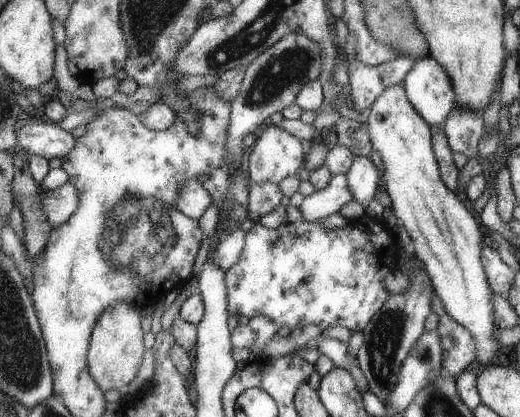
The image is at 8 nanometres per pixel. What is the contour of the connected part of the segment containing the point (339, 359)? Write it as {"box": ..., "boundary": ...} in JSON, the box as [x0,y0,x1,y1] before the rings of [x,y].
{"box":[316,338,368,394],"boundary":[[[320,338],[317,340],[316,349],[320,355],[326,356],[334,367],[346,370],[352,376],[352,380],[356,382],[356,386],[358,386],[358,390],[362,394],[368,392],[368,380],[366,380],[366,376],[362,374],[362,370],[358,367],[356,356],[349,356],[347,351],[349,349],[348,342]]]}

